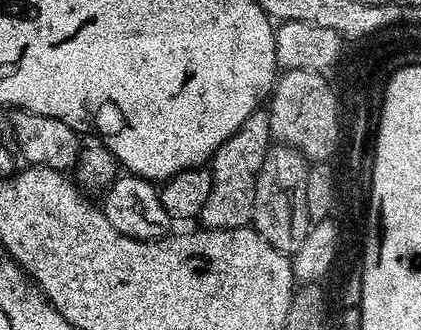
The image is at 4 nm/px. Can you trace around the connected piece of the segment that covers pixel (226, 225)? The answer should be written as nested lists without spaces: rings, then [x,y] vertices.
[[[262,109],[251,113],[244,125],[240,125],[240,129],[236,129],[236,133],[232,133],[232,137],[224,141],[224,145],[220,145],[220,149],[214,154],[210,171],[212,193],[208,193],[208,201],[204,201],[204,209],[200,216],[203,228],[223,231],[251,226],[256,201],[256,177],[271,146],[269,117]]]

